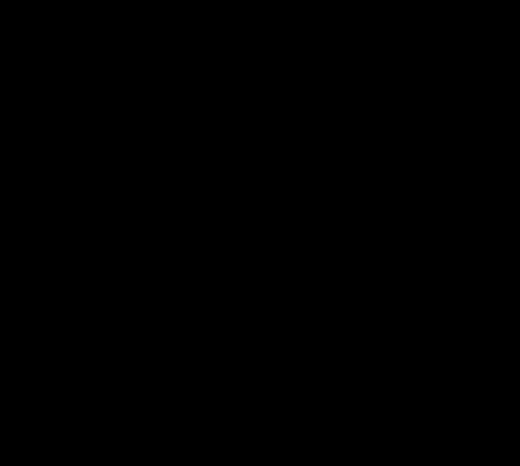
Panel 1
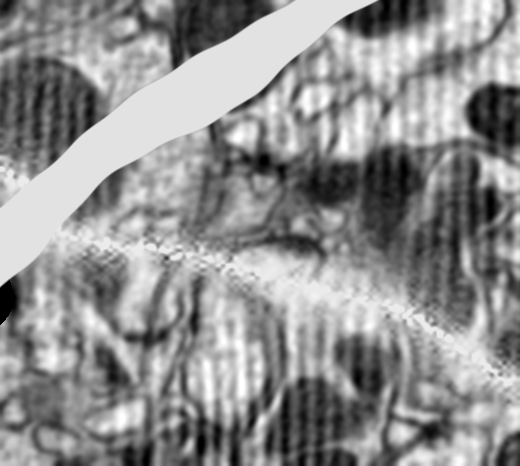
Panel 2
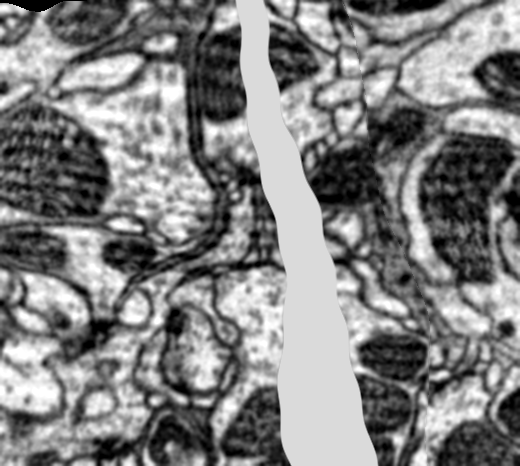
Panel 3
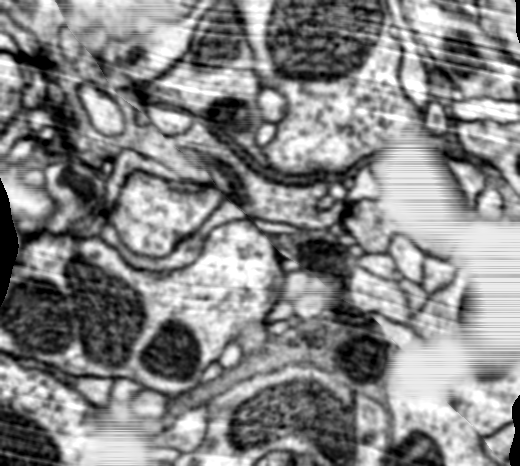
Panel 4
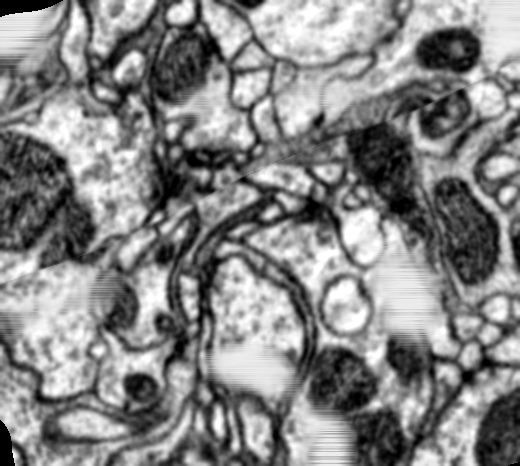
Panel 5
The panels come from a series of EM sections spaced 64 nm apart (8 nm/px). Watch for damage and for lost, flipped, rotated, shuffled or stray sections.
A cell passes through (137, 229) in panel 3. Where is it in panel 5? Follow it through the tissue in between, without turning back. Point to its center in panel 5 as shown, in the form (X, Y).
(139, 240)

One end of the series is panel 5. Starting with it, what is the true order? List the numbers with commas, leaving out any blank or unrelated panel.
5, 2, 4, 3

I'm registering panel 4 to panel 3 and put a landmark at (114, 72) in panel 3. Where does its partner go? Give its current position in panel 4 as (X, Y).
(411, 79)

